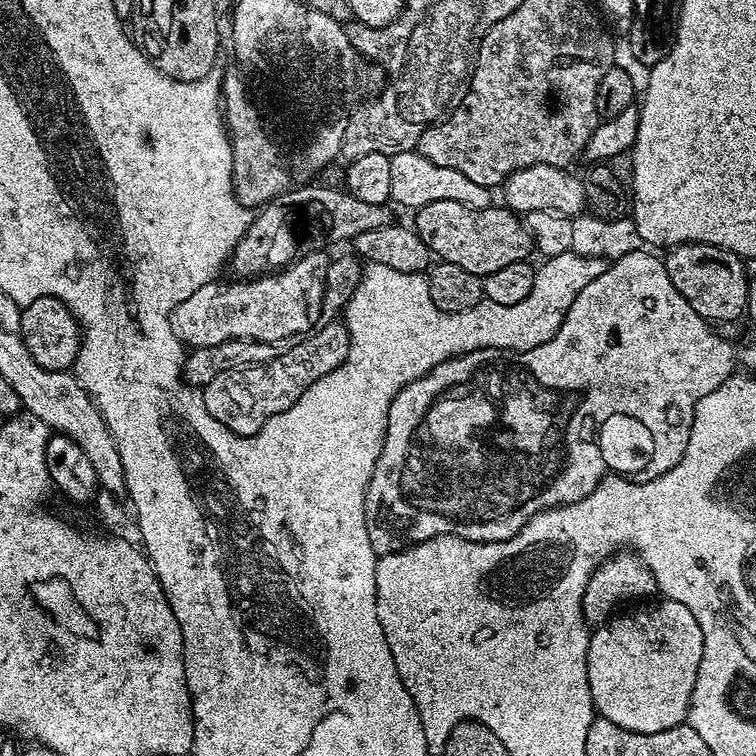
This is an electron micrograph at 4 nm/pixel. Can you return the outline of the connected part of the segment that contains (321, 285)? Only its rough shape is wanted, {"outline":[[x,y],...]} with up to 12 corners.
{"outline":[[323,251],[194,290],[173,313],[189,349],[285,342],[321,323]]}

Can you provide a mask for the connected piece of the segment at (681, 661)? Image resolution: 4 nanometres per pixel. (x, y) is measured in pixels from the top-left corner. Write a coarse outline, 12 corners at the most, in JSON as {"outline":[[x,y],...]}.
{"outline":[[667,598],[588,637],[593,709],[631,732],[685,723],[704,639]]}

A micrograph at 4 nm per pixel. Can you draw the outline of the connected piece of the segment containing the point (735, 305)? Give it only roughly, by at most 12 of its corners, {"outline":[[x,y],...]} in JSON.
{"outline":[[678,244],[663,257],[674,290],[703,320],[745,315],[738,254]]}

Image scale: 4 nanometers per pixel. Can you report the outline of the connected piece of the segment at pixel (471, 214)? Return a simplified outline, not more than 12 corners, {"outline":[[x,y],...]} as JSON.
{"outline":[[430,202],[414,227],[433,257],[483,278],[528,260],[507,207]]}

